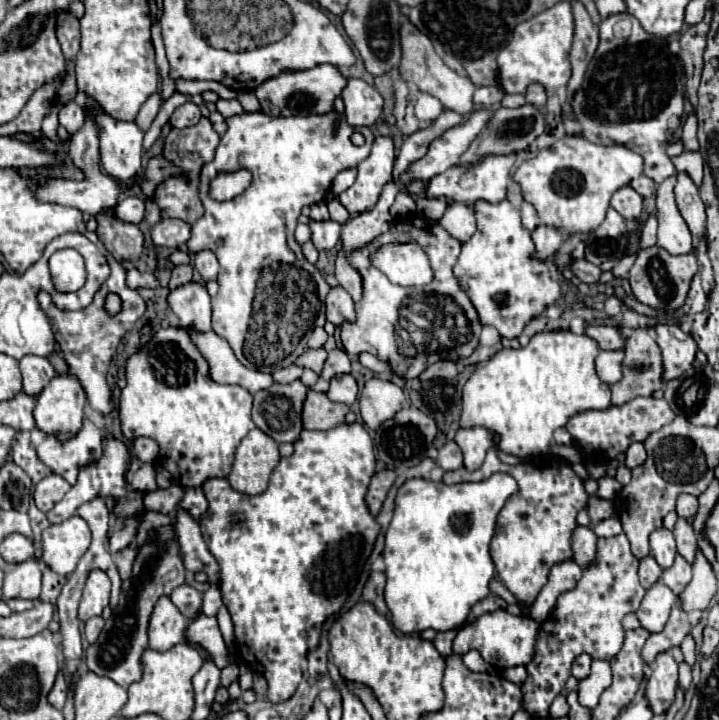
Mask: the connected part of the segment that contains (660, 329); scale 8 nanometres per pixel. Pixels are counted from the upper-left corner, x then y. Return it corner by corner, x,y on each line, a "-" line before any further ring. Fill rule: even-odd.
655,325
655,341
663,353
663,377
675,379
685,373
697,353
697,345
689,333
685,333
679,325

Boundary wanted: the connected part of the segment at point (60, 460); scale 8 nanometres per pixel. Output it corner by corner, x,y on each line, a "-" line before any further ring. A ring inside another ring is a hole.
85,417
83,427
75,437
63,443
57,437
47,435
47,439
37,447
37,453
47,467
59,471
59,475
74,485
83,465
91,465
103,457
103,435
95,423

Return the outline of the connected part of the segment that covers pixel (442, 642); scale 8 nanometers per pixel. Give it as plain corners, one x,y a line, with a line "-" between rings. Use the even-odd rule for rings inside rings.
451,629
451,631
447,631
447,633
437,633
437,637
435,637
435,647
437,647
437,651
443,655
443,657
447,657
447,655
451,655
453,651
451,651
451,643
453,643
453,639
455,639
455,633
457,633
457,629

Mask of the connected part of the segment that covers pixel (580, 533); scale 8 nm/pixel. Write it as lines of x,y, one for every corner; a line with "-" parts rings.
575,527
575,533
571,533
571,549
573,549
573,561
581,567
587,567
597,551
597,537
589,527

